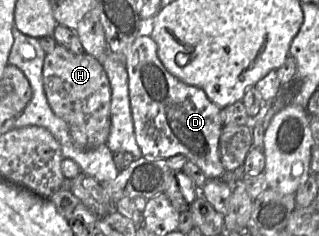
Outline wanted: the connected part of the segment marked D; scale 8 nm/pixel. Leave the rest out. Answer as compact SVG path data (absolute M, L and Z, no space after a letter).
M139 35L126 56L129 99L136 141L143 156L169 159L182 154L195 163L207 179L222 179L226 170L221 162L219 142L224 123L222 109L196 86L172 75L158 57L157 43Z

